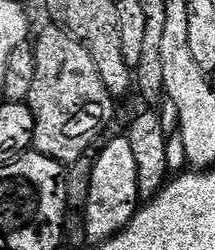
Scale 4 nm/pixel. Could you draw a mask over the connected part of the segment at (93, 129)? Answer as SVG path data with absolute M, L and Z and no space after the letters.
M50 26L39 37L33 40L35 57L37 58L37 74L33 78L33 90L29 90L25 103L33 110L35 119L34 151L45 154L54 160L60 160L64 166L71 166L91 148L91 143L99 136L99 131L107 124L107 119L114 114L112 96L105 90L105 82L101 82L101 74L97 74L97 66L93 66L93 58L89 58L89 50L73 39L65 29Z

